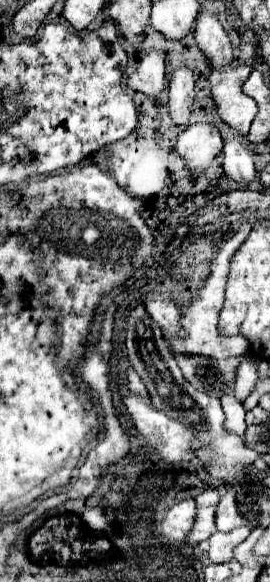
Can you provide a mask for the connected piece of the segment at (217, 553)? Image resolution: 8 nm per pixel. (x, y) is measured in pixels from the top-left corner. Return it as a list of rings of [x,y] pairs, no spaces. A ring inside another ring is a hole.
[[[241,526],[231,532],[217,532],[209,538],[209,560],[211,562],[229,562],[233,558],[233,548],[249,536],[249,528]]]

